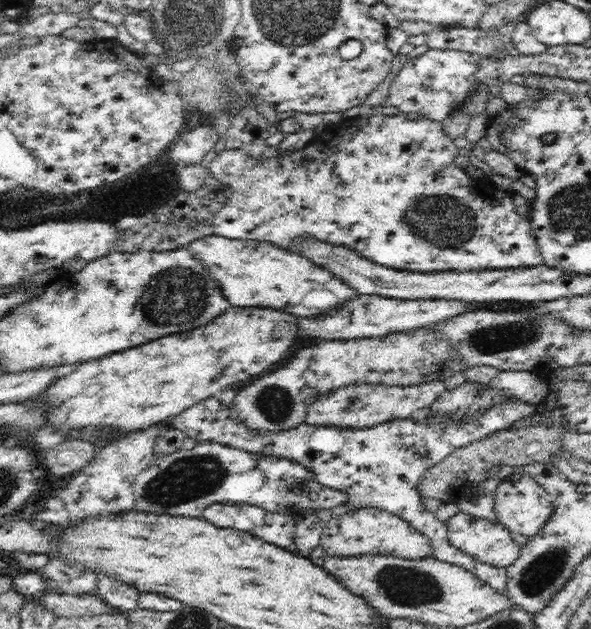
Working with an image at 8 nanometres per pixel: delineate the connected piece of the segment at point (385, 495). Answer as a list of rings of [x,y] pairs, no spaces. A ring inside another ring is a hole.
[[[509,402],[492,410],[486,411],[467,425],[454,425],[449,421],[437,423],[435,418],[427,418],[420,422],[415,422],[411,418],[393,420],[386,424],[376,425],[374,428],[335,428],[323,429],[323,426],[315,427],[303,422],[297,427],[283,431],[273,430],[275,433],[275,457],[291,457],[295,461],[302,462],[303,465],[310,466],[317,476],[318,482],[325,487],[342,489],[348,493],[346,506],[355,508],[380,508],[385,512],[399,516],[401,519],[411,524],[424,535],[429,536],[432,547],[432,556],[435,559],[443,560],[450,564],[457,564],[459,567],[475,574],[482,582],[485,582],[495,591],[505,594],[508,580],[508,568],[496,568],[495,566],[477,561],[472,555],[458,550],[448,538],[447,523],[435,518],[433,513],[425,511],[422,505],[422,497],[416,488],[418,481],[422,477],[424,470],[438,464],[456,449],[461,449],[471,442],[489,437],[491,434],[501,430],[507,430],[511,425],[530,422],[539,416],[541,412],[525,402]]]

